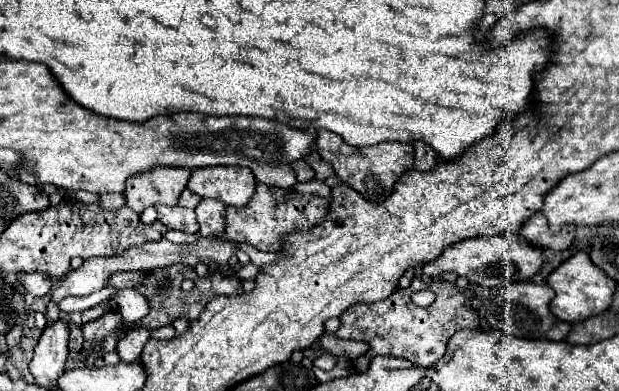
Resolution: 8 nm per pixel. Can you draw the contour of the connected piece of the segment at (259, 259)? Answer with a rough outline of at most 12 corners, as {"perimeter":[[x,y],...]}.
{"perimeter":[[247,243],[239,248],[259,268],[275,263],[280,252],[262,252]]}

